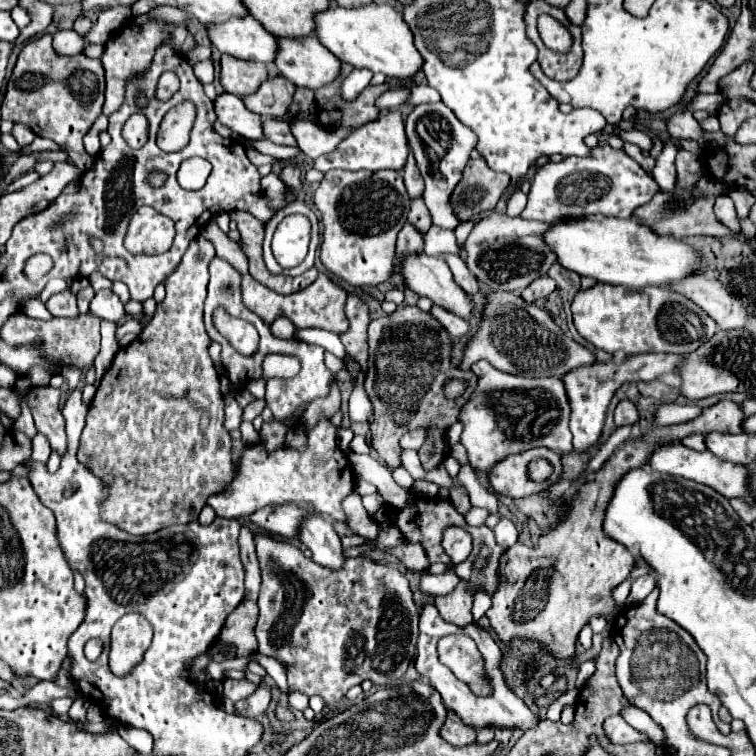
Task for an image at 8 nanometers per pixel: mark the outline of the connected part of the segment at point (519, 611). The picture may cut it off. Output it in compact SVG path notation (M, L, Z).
M720 401L702 411L694 421L672 425L672 427L654 427L654 431L642 439L626 441L620 451L616 451L604 467L598 471L592 483L580 485L580 493L574 495L570 515L556 529L547 531L534 547L521 543L521 553L516 555L552 555L552 561L546 557L514 557L504 553L500 559L500 573L504 577L502 587L492 597L492 607L486 611L490 629L496 633L498 641L510 647L514 637L528 639L538 643L554 659L570 659L576 651L576 639L580 629L594 616L602 616L613 623L618 615L612 591L618 587L632 571L634 557L630 551L608 539L602 531L604 509L612 497L614 483L632 467L646 465L652 449L662 441L680 441L690 433L742 433L742 421L746 419L742 407L734 401Z

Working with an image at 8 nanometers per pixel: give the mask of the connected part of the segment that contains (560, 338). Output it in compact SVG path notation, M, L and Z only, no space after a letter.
M482 289L482 293L486 299L482 321L476 335L466 341L464 355L458 365L462 371L469 370L473 362L484 359L496 369L510 375L562 377L562 371L566 375L580 365L590 365L596 361L586 347L576 343L568 333L562 333L562 329L544 309L526 303L518 293L504 293L492 289Z

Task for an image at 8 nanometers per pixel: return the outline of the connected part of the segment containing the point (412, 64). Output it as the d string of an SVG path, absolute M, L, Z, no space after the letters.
M370 3L370 5L362 5L362 7L350 7L350 9L340 7L340 5L330 5L328 9L314 15L314 35L340 61L350 63L352 67L358 67L358 69L366 67L372 73L384 73L386 77L400 77L400 79L404 77L406 79L406 77L412 77L422 67L422 57L412 43L410 27L406 25L402 13L386 3Z

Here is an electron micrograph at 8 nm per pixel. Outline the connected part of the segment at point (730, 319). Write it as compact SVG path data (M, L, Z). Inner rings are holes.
M684 277L670 287L702 307L722 329L738 329L748 317L742 303L716 277Z

